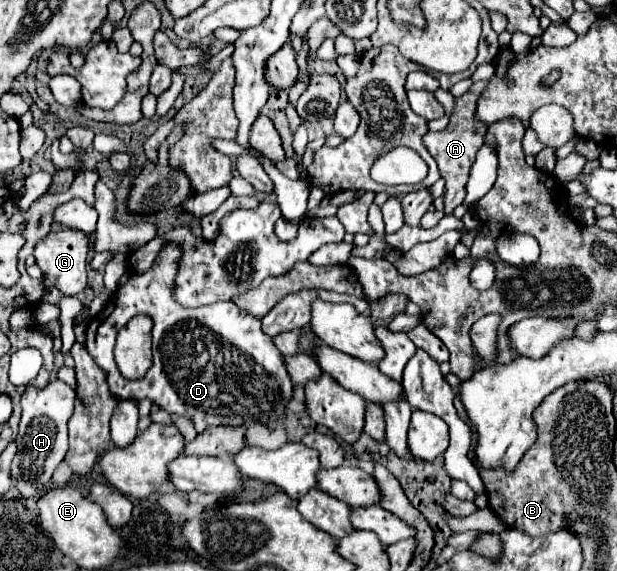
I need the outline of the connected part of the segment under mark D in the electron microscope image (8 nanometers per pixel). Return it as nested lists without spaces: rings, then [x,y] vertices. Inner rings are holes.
[[[166,243],[154,265],[140,275],[134,273],[116,291],[110,303],[86,325],[86,351],[106,373],[108,387],[114,377],[116,397],[132,401],[146,397],[168,413],[192,419],[196,431],[204,431],[212,425],[264,425],[264,415],[272,421],[278,419],[292,397],[292,381],[284,367],[284,355],[280,355],[274,347],[272,337],[262,331],[260,319],[238,309],[232,301],[182,307],[174,299],[174,277],[178,273],[180,259],[182,249],[176,243]],[[138,313],[148,313],[154,321],[154,363],[144,379],[128,381],[120,375],[112,351],[116,331]]]

